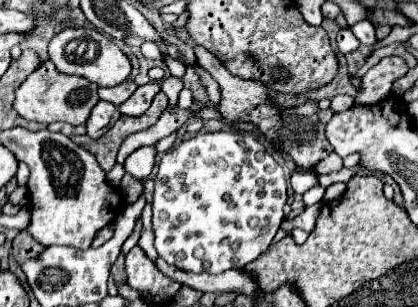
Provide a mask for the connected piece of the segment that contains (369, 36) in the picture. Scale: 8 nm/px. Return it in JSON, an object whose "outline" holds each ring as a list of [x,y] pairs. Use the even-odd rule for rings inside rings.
{"outline":[[[361,20],[357,24],[351,26],[351,32],[359,38],[361,44],[373,44],[377,38],[375,38],[375,28],[371,24],[367,24],[367,20]],[[355,26],[355,28],[353,28]]]}

